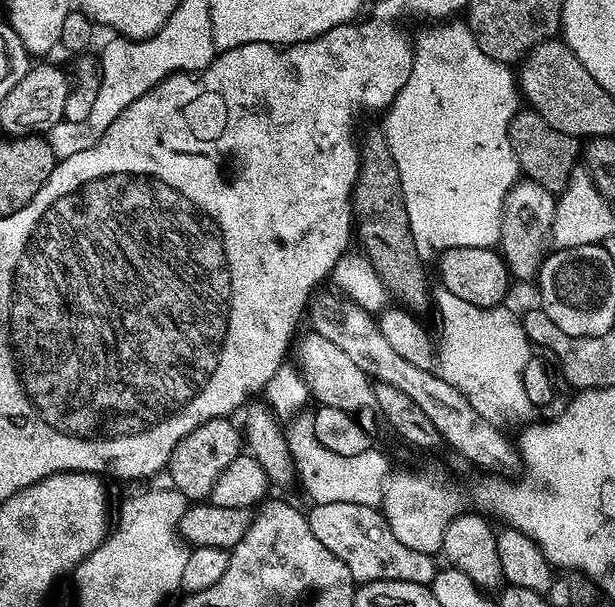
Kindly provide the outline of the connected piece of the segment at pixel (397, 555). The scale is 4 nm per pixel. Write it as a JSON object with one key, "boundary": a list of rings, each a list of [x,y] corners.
{"boundary":[[[345,501],[332,503],[316,503],[312,511],[305,515],[313,537],[333,553],[333,557],[341,557],[345,561],[345,569],[354,577],[356,584],[373,581],[409,581],[430,585],[435,579],[436,560],[425,553],[417,553],[417,549],[409,549],[401,545],[389,529],[387,518],[379,507],[369,505],[349,505]]]}

